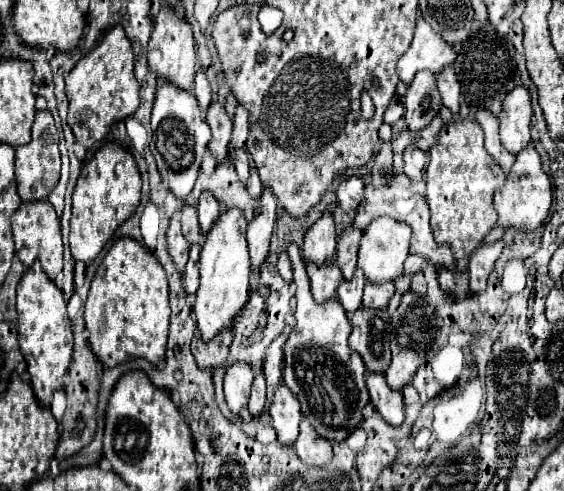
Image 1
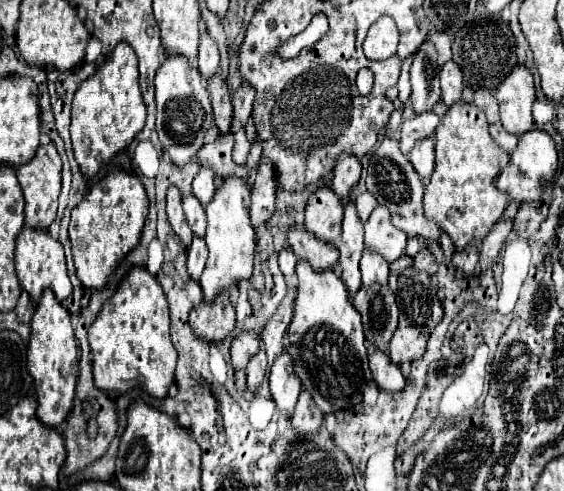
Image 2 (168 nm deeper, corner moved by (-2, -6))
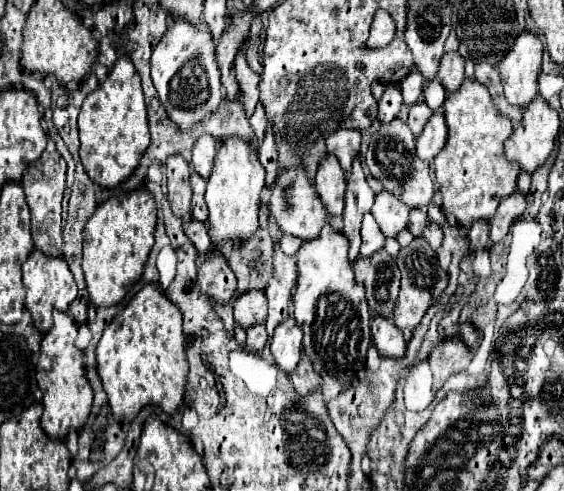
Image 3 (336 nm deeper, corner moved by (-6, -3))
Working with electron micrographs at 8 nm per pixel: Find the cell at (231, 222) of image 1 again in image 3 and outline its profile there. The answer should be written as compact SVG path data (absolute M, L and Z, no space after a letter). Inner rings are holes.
M228 136L214 160L212 174L208 178L208 188L206 188L206 204L210 208L210 238L214 244L214 252L218 252L218 244L224 238L230 240L244 240L254 230L258 230L258 202L260 202L260 192L264 188L264 166L258 160L256 148L252 148L250 142L238 138L238 136Z

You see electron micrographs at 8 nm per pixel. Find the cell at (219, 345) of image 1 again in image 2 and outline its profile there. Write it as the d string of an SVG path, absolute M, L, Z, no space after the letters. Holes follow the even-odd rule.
M222 297L222 301L214 301L214 305L202 305L200 301L200 305L190 313L190 327L194 335L212 345L218 345L228 335L232 335L234 325L234 307L230 305L228 297Z

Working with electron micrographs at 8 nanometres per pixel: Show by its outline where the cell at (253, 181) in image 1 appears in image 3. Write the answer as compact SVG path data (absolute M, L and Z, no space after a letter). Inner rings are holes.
M258 102L256 106L256 112L250 116L250 124L254 128L254 134L258 140L264 138L264 132L266 132L266 126L268 126L268 120L266 120L266 114L264 114L264 106L262 102Z

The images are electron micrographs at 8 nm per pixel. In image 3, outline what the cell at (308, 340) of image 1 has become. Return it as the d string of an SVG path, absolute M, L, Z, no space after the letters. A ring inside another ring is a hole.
M324 224L318 238L306 240L300 246L296 266L298 282L292 304L294 318L304 332L302 346L314 362L314 370L320 370L322 376L332 374L344 386L350 386L352 380L364 370L372 334L364 288L362 284L356 284L352 264L348 260L348 238L330 224Z

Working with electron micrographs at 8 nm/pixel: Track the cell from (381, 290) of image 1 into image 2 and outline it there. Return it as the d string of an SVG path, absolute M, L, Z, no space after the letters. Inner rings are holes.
M362 253L362 261L360 261L360 271L362 271L362 287L372 287L372 285L380 285L384 287L388 283L388 275L390 269L386 265L386 261L382 261L382 257L378 257L378 253Z

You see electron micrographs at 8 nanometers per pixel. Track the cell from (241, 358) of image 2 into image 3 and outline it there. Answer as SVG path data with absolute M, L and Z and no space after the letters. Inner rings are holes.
M246 290L234 300L234 318L244 326L252 326L266 320L266 296L264 290Z

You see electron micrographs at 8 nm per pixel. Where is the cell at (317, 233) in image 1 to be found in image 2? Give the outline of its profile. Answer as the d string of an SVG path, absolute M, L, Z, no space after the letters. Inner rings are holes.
M322 187L308 201L304 227L320 241L334 245L342 233L342 213L344 201L330 187Z

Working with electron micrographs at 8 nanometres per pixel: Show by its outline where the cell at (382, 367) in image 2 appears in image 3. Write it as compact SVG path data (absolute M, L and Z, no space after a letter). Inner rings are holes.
M374 314L372 318L372 342L382 356L392 358L402 356L406 348L402 330L392 322L392 318L386 318L382 314Z

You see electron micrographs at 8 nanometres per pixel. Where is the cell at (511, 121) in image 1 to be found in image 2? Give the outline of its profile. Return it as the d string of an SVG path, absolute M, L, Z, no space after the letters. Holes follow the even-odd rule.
M518 65L518 69L514 69L514 73L506 77L506 81L502 81L496 99L500 105L502 127L508 133L522 137L534 127L532 103L536 99L536 91L534 79L524 65Z

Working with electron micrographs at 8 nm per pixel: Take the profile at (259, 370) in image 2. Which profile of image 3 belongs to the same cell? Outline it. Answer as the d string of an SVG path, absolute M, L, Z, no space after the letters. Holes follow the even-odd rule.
M264 324L250 326L248 338L246 338L246 348L248 350L262 350L266 340L268 340L268 334L266 334L266 326Z

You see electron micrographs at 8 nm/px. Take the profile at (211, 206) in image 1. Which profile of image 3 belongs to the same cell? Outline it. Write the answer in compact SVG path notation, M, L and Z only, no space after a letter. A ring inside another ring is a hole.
M202 134L192 146L192 160L190 160L192 170L208 178L210 166L214 166L214 154L216 154L216 140L210 134Z

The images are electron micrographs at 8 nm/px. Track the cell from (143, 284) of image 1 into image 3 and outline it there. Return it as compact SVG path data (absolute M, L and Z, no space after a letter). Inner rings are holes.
M146 284L118 318L106 326L98 342L96 360L112 414L118 422L134 420L148 404L160 406L166 414L174 414L184 400L188 380L180 310L160 288Z

